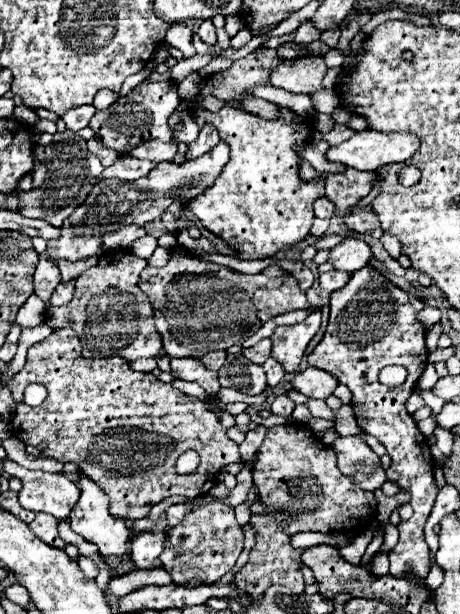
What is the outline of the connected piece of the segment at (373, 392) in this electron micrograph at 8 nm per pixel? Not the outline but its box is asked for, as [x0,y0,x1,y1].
[308,268,438,578]

